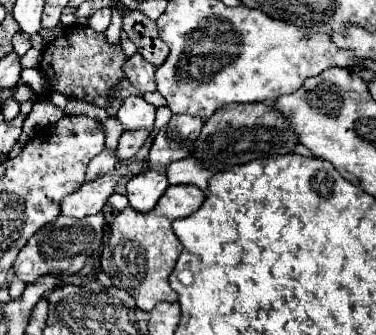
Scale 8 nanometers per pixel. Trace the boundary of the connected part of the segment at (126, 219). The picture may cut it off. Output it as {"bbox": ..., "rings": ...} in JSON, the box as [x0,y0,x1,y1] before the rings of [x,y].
{"bbox":[101,185,205,311],"rings":[[[171,185],[149,213],[137,213],[127,207],[115,217],[109,245],[101,255],[101,267],[113,279],[115,287],[125,289],[135,299],[141,311],[153,311],[159,301],[177,301],[177,293],[167,283],[167,277],[183,249],[181,241],[173,233],[173,221],[195,213],[203,199],[205,193],[193,185]]]}

